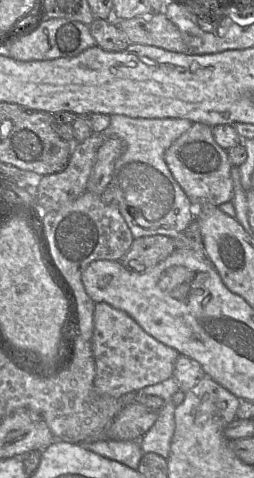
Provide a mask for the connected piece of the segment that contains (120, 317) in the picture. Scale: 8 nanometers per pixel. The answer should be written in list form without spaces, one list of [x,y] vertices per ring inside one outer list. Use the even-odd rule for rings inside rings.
[[[106,302],[95,304],[92,352],[96,364],[94,389],[99,395],[114,398],[135,395],[146,386],[173,377],[174,365],[180,355],[145,332],[127,313]]]

